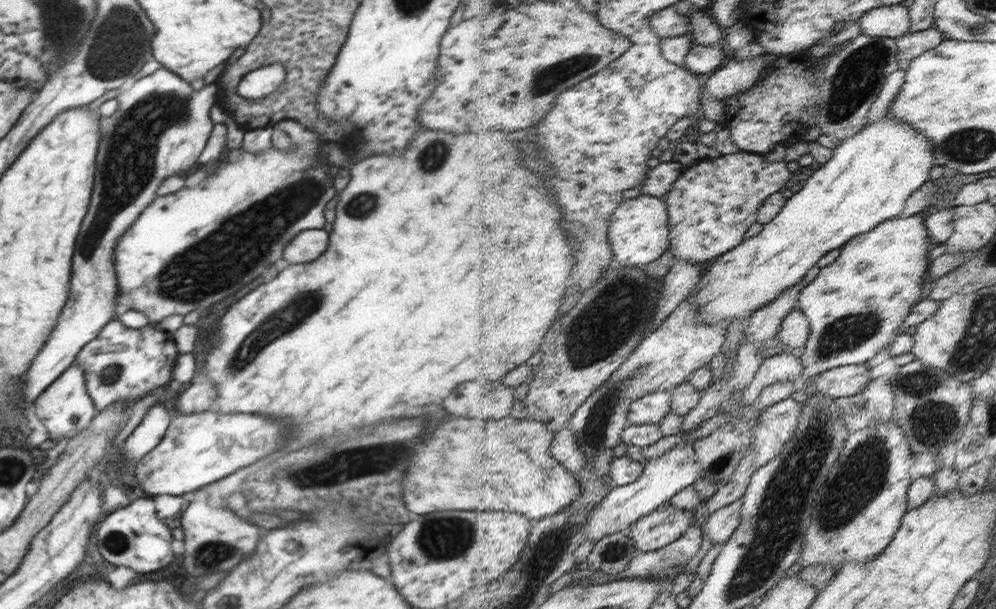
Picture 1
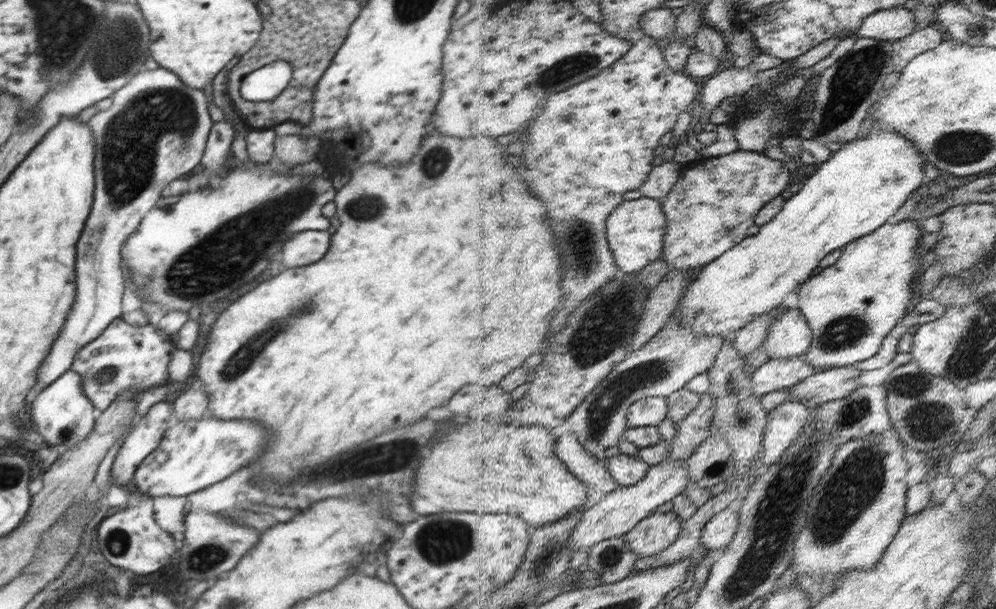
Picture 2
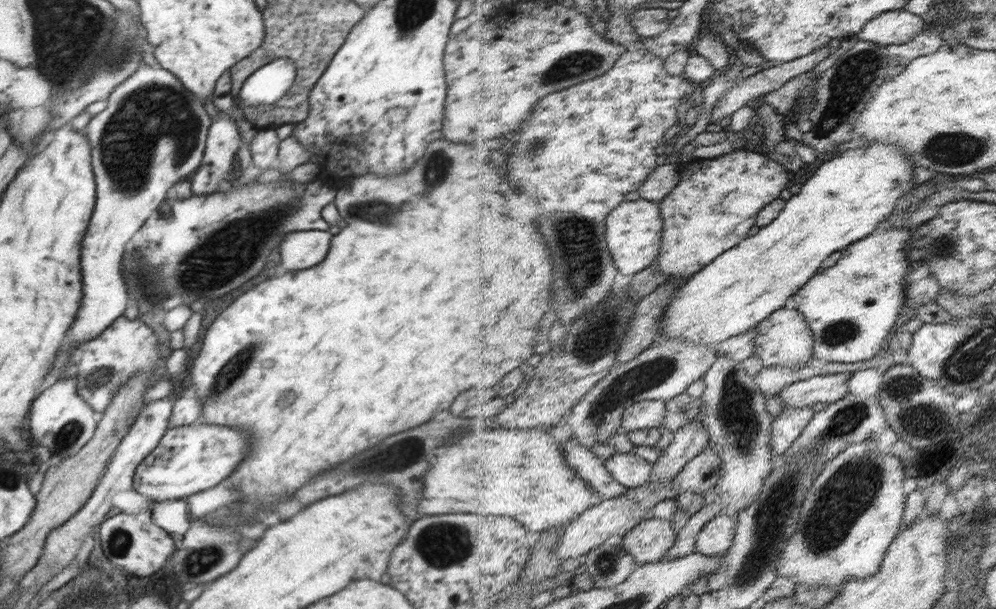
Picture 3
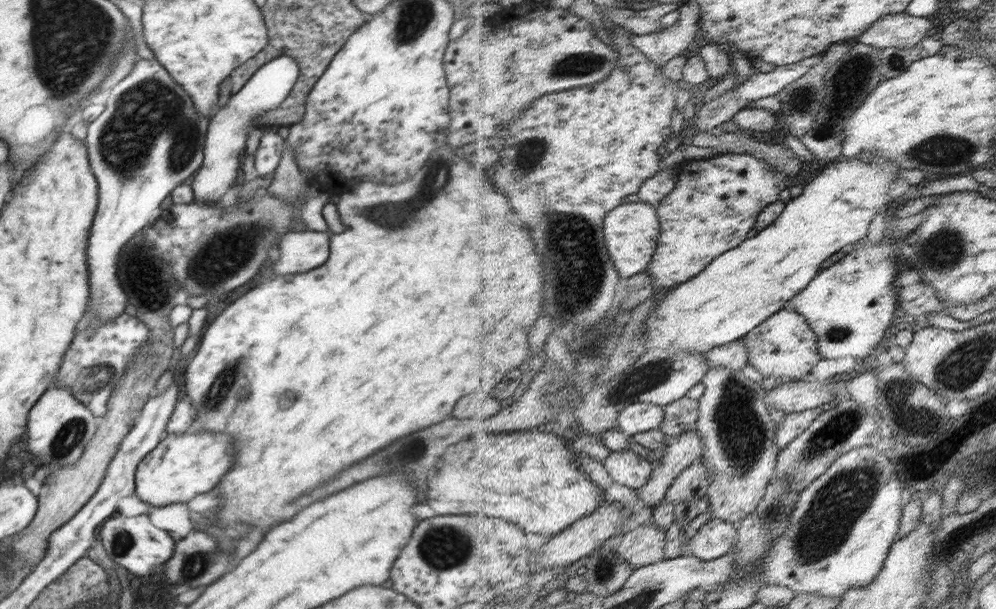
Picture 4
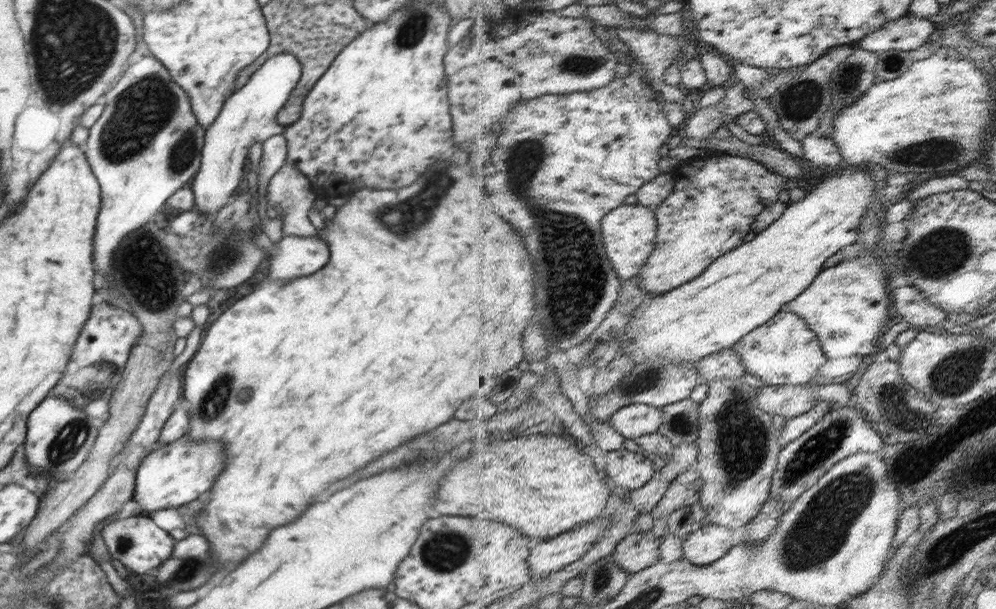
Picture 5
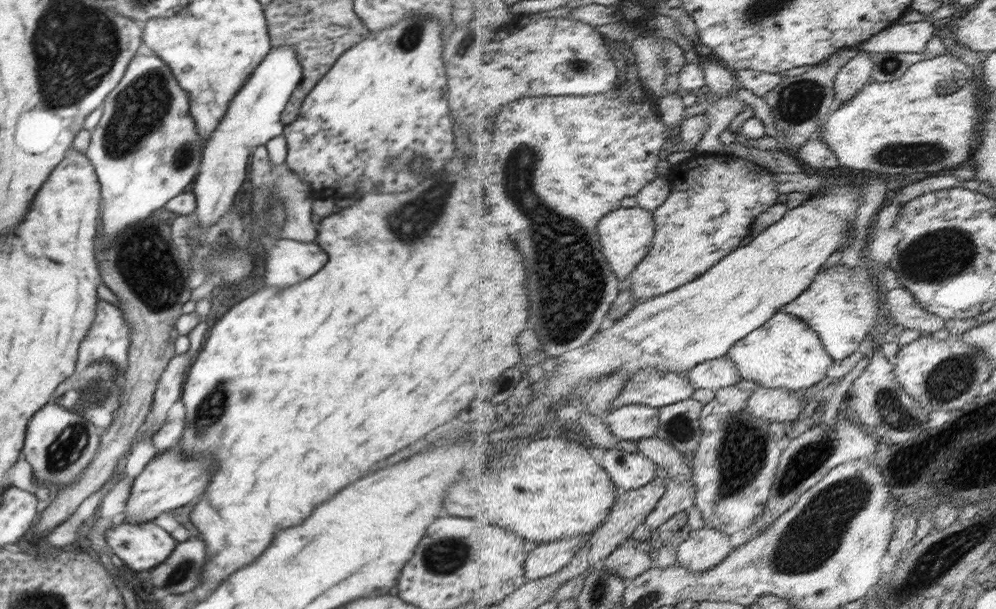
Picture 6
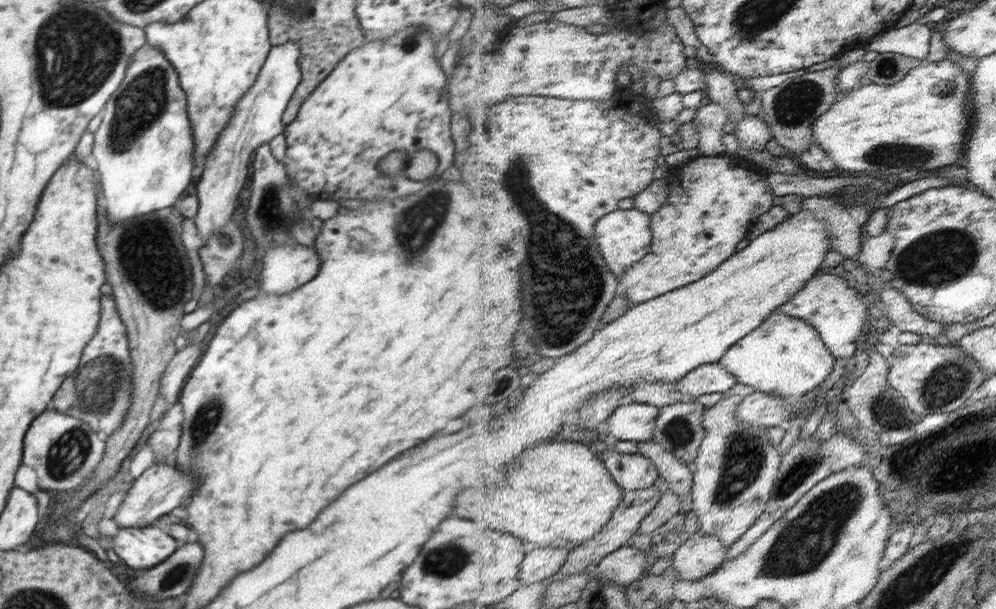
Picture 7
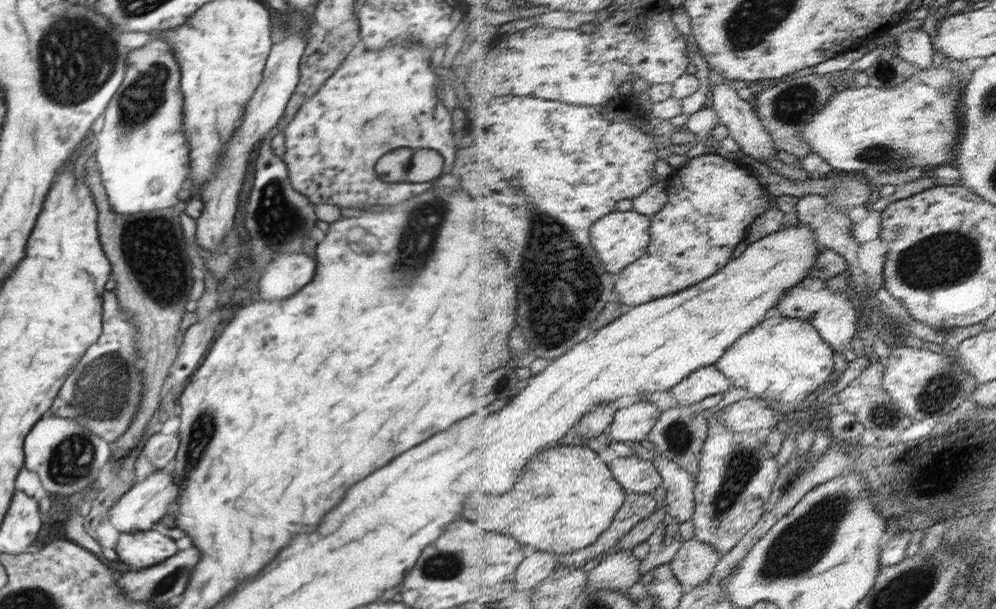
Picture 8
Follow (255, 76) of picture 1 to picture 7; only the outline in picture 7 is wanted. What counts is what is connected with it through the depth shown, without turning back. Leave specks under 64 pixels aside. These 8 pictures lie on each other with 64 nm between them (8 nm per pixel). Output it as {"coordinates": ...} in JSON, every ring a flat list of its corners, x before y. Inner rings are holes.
{"coordinates":[[288,40,286,45,273,45,258,71,254,85,250,86,246,95,242,95,242,99,238,99,230,123,225,125,214,147,208,151,196,188,199,207,194,218,198,234,204,241,232,220,238,194,248,178,252,152,262,144,269,143,274,136,284,133,283,112,302,80,300,56,301,45,294,44,294,40]]}

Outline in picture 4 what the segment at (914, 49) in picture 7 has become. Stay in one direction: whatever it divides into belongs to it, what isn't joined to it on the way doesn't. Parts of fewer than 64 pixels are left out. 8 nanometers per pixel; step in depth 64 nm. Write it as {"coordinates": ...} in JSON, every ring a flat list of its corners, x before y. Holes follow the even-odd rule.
{"coordinates":[[906,11,890,14,874,23,859,40,880,49,910,48,918,45,932,28,930,17,917,17]]}

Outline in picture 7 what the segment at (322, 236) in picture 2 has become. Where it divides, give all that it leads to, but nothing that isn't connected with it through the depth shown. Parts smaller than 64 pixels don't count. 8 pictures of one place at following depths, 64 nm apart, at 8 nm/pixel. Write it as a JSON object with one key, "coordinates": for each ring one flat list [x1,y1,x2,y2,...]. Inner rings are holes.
{"coordinates":[[300,243,270,248,263,261,262,290,276,295,286,294,312,280,322,264,314,246]]}

